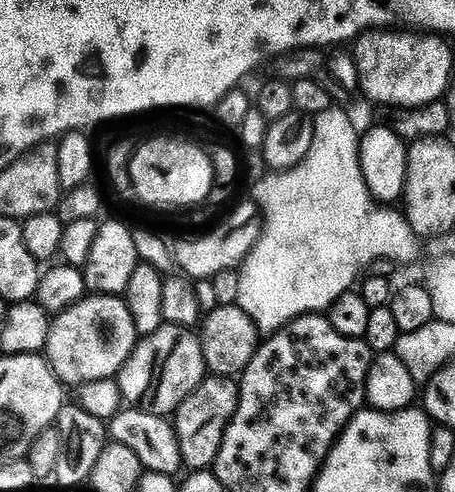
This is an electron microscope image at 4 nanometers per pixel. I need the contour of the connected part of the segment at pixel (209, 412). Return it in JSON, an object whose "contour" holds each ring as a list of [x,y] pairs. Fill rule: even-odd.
{"contour":[[[211,375],[203,379],[201,385],[197,385],[197,389],[193,389],[193,393],[189,393],[189,397],[185,397],[179,402],[179,408],[173,412],[173,426],[175,428],[175,436],[179,442],[179,448],[181,449],[183,467],[188,472],[206,472],[208,469],[214,468],[215,458],[221,453],[225,435],[238,408],[239,383],[234,378],[221,375]]]}

